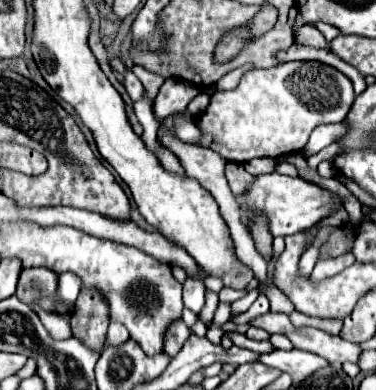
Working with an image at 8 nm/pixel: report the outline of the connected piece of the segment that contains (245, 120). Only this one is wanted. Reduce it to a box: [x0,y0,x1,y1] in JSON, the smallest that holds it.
[195,62,355,164]

